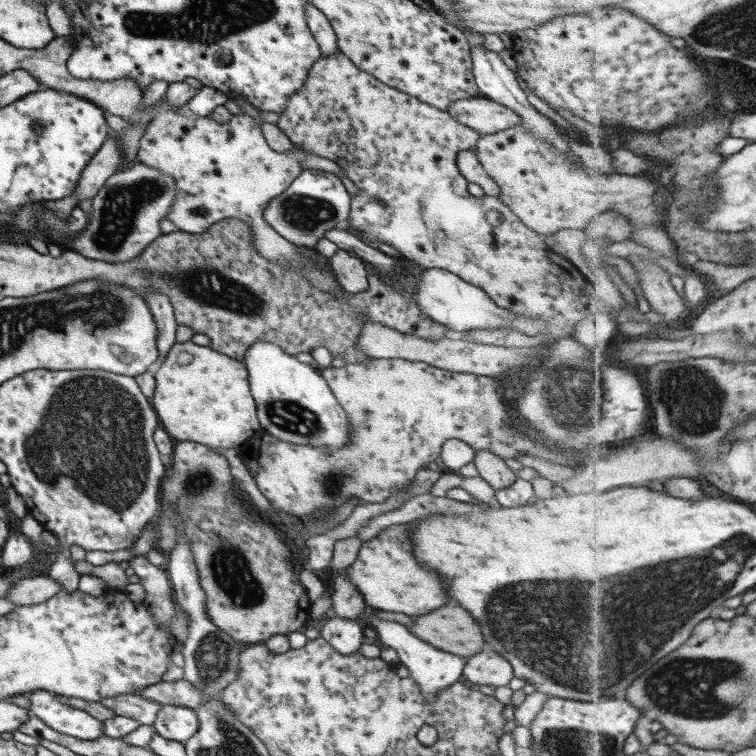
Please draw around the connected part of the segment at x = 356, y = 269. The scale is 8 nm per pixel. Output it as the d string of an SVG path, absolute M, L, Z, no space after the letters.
M338 249L328 259L340 286L347 292L356 294L368 288L366 265L359 257L350 256L348 251Z

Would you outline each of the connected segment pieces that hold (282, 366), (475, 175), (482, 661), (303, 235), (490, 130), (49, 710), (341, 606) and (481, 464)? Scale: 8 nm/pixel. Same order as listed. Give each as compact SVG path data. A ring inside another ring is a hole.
M264 339L248 346L242 361L247 366L249 387L256 403L259 423L268 434L284 442L300 446L309 444L312 448L324 448L328 452L332 450L336 452L348 444L350 440L350 433L347 432L348 417L315 365L298 361L295 356L288 354L276 343Z
M463 150L458 153L457 167L469 183L481 186L486 198L499 196L501 188L489 174L486 174L485 168L480 164L473 150Z
M494 650L466 657L463 675L474 684L506 686L514 678L512 663Z
M303 169L280 196L268 203L264 218L288 242L298 248L315 249L318 240L324 238L328 230L337 228L340 222L348 222L351 197L334 173Z
M483 96L453 102L448 112L452 118L482 135L494 134L523 122L511 108Z
M35 690L31 693L31 705L28 710L46 726L82 740L95 741L104 736L103 721L98 720L73 706L64 704L46 690Z
M344 569L334 576L332 600L331 611L334 612L334 615L348 620L354 621L361 616L362 611L368 609L362 593L356 588L356 585L350 583L350 578L346 576Z
M488 450L476 451L474 464L479 476L495 490L508 488L517 480L516 473L506 466L504 459Z

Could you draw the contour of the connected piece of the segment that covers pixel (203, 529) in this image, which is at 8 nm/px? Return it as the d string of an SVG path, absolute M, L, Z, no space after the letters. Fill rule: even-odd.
M179 441L174 448L173 455L169 457L169 462L166 467L167 470L162 477L160 482L161 492L159 493L159 514L156 516L154 521L151 523L152 526L156 527L157 534L156 537L157 545L154 546L156 550L162 552L165 555L171 553L173 546L177 541L177 530L175 526L177 522L175 520L180 517L184 522L185 526L188 528L185 529L185 535L189 538L191 542L191 551L193 552L194 560L196 561L196 569L198 570L198 581L200 581L200 586L202 590L206 593L206 612L209 616L209 619L222 631L231 636L234 640L237 640L241 643L253 644L260 643L265 641L267 638L270 638L272 635L286 635L296 631L302 631L305 627L308 617L311 616L311 603L308 599L308 594L306 593L306 587L302 585L299 578L299 572L296 570L296 563L294 554L289 546L280 540L276 534L275 529L266 523L260 523L256 521L256 518L252 516L251 511L249 511L250 505L244 502L242 494L244 493L241 488L236 484L236 480L232 477L232 472L230 471L229 464L224 460L222 454L214 453L214 450L210 450L205 445L196 443L196 442L187 442Z

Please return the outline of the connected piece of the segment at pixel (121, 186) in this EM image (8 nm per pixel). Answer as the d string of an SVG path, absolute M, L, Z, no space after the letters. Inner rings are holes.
M138 162L129 169L116 171L102 185L96 196L92 198L93 213L86 229L78 237L65 240L63 250L74 251L83 257L115 263L135 259L151 242L161 236L160 222L165 219L175 203L177 186L175 178L165 175L161 170Z

